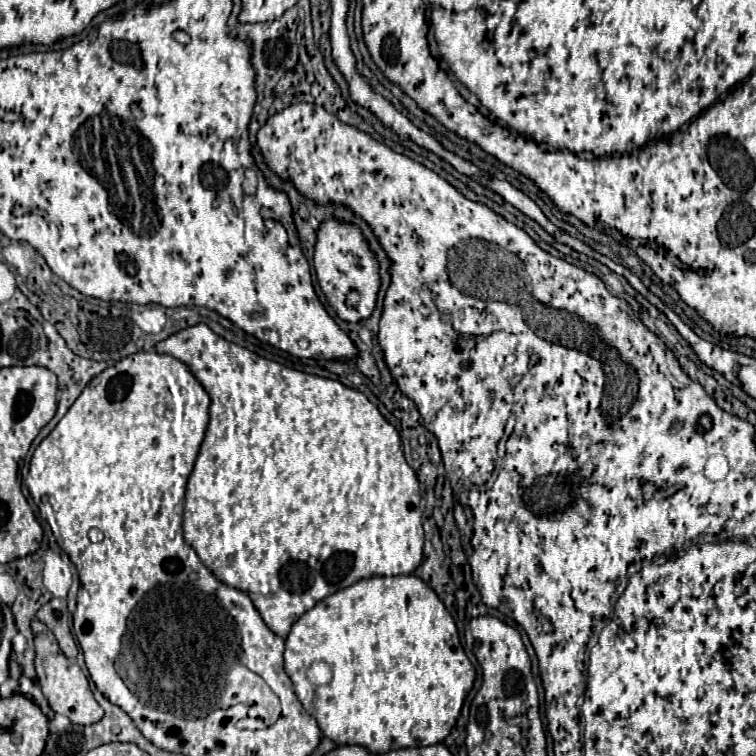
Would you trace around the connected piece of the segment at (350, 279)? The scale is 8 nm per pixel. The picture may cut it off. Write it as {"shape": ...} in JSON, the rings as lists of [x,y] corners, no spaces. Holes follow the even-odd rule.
{"shape":[[[336,219],[324,221],[318,231],[318,241],[316,241],[316,249],[314,249],[314,267],[316,267],[318,285],[324,291],[328,305],[336,311],[336,315],[342,321],[358,323],[360,319],[368,319],[372,315],[372,311],[376,307],[380,275],[378,275],[378,263],[372,255],[372,251],[368,249],[358,227],[340,223]],[[348,291],[360,293],[360,303],[356,307],[346,305]],[[358,307],[360,307],[360,315],[358,315]]]}

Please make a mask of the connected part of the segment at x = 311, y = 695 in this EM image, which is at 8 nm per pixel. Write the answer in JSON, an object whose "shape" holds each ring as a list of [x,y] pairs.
{"shape":[[[416,575],[368,577],[368,579],[360,579],[354,585],[344,587],[344,589],[324,597],[324,601],[316,603],[308,613],[304,613],[292,625],[290,635],[286,637],[284,669],[286,669],[288,677],[294,681],[294,691],[298,695],[298,699],[302,701],[306,713],[318,721],[318,727],[322,729],[324,737],[332,739],[336,745],[362,745],[362,747],[368,747],[372,753],[386,753],[386,751],[394,751],[394,749],[402,749],[402,747],[422,747],[422,745],[442,743],[444,737],[454,727],[454,723],[460,715],[462,703],[464,703],[468,691],[472,689],[472,683],[476,677],[476,671],[460,645],[458,629],[456,629],[452,615],[448,613],[444,603],[436,597],[436,593],[432,593],[432,589]]]}

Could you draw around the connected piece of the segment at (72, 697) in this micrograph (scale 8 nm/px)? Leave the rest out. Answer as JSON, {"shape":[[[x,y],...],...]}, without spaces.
{"shape":[[[32,619],[32,633],[34,633],[34,647],[36,647],[36,675],[38,675],[38,684],[44,693],[44,697],[50,701],[50,707],[62,715],[66,715],[72,723],[76,725],[92,725],[98,723],[104,715],[102,707],[96,703],[90,683],[86,675],[80,671],[76,663],[70,663],[66,655],[60,651],[56,637],[52,631],[40,623],[38,619]]]}

